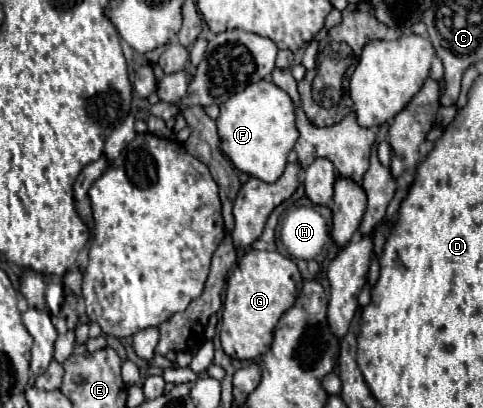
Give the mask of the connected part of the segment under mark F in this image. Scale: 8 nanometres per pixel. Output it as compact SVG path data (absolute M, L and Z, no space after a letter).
M272 81L252 83L244 91L232 95L222 103L216 125L222 151L230 157L236 169L266 183L274 183L284 173L288 153L298 139L298 129L294 125L294 105L290 95L280 87L274 87Z

